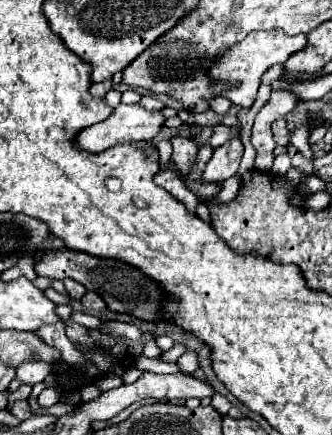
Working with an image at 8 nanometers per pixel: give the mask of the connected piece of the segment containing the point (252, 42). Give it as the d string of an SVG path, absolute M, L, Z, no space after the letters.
M255 31L255 33L247 35L241 43L233 45L233 47L227 47L217 57L217 61L209 67L207 75L209 75L209 79L213 79L213 83L223 81L223 83L235 85L239 81L237 87L233 87L229 91L223 91L223 97L227 97L233 105L249 109L253 105L257 89L261 85L261 75L267 69L271 69L275 63L285 63L285 59L289 59L289 55L301 51L305 47L305 43L307 43L307 35L289 37L283 31Z

